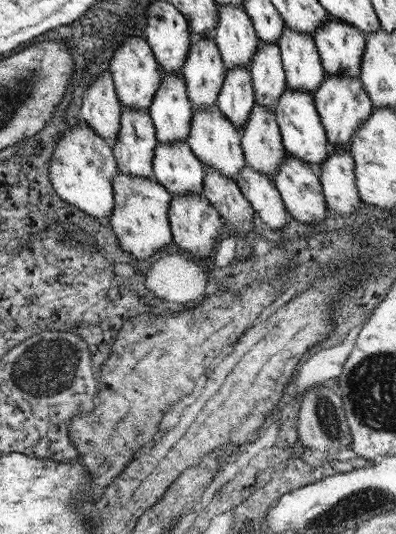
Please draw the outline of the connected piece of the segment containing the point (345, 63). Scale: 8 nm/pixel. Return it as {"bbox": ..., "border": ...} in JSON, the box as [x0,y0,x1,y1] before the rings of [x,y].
{"bbox":[312,16,366,78],"border":[[[330,16],[326,24],[322,24],[322,28],[312,34],[312,38],[314,38],[314,46],[318,46],[318,54],[322,58],[322,70],[326,72],[326,76],[360,78],[362,56],[366,52],[366,34],[358,32],[354,24],[348,24],[346,20]]]}

